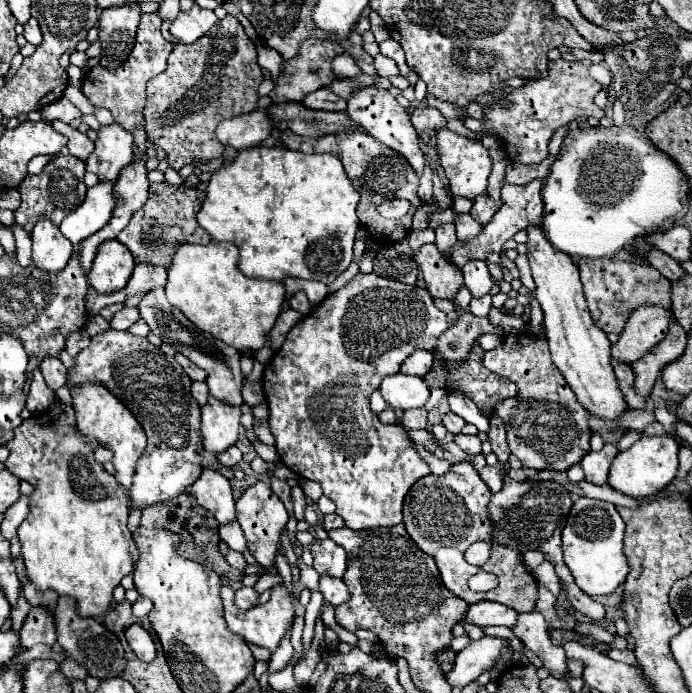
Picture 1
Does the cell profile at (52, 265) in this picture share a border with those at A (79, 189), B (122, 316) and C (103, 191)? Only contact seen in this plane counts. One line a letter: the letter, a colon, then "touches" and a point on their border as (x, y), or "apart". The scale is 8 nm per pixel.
A: touches (48, 219)
B: apart
C: touches (64, 236)

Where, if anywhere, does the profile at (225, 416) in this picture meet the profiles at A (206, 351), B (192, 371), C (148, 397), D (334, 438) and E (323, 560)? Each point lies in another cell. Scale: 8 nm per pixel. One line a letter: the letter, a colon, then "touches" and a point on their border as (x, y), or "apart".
A: touches (224, 402)
B: apart
C: touches (200, 430)
D: apart
E: apart

